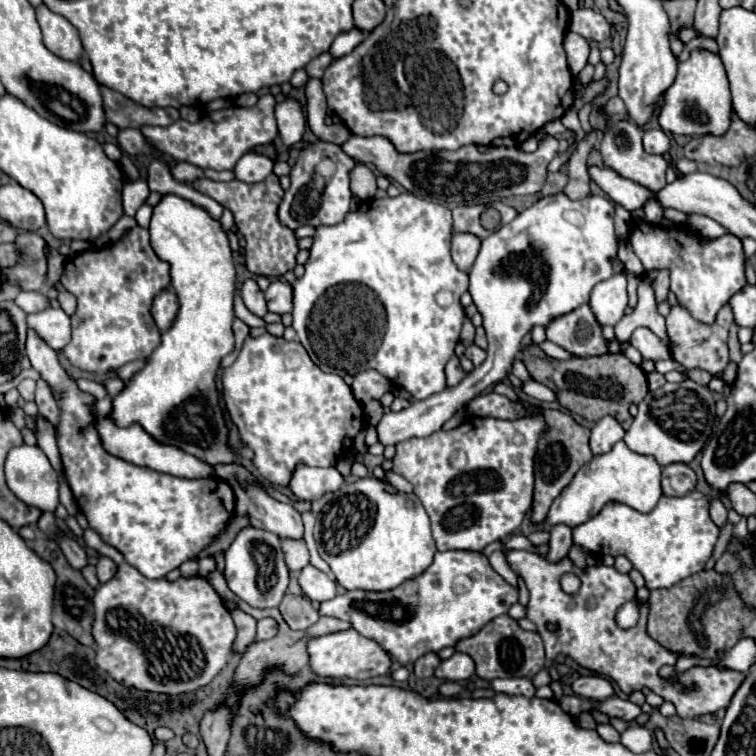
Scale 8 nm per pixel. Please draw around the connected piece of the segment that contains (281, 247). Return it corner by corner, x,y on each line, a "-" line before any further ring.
270,174
266,178
266,182
254,184
254,186
248,186
248,184
236,182
236,180
226,186
226,182
214,182
214,180
202,178
202,180
194,180
192,188
214,198
218,204
222,204
224,208
228,208
234,214
234,222
238,226
238,232
246,240
246,244
244,244
246,268
252,274
278,278
278,276
286,274
288,270
294,270
296,254
300,248
298,248
298,238
296,238
294,230
290,230
288,226
284,226
278,220
278,204
284,196
284,190
280,188
276,174

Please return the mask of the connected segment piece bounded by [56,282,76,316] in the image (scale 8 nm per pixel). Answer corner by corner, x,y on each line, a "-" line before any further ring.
58,282
56,284
56,290
58,290
58,302
60,302
60,306
62,306
62,310
70,316
70,314
74,314
74,308
76,308
76,298

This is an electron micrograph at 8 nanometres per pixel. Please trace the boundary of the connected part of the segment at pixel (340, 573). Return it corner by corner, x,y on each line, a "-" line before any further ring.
360,478
344,484
316,516
318,554
346,590
392,590
424,572
434,558
430,520
414,494
392,492
382,480

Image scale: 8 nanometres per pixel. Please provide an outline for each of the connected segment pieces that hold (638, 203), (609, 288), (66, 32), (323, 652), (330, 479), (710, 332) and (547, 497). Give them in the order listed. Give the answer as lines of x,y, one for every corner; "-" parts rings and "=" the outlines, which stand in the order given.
592,166
588,168
588,172
590,172
590,178
598,182
598,186
610,196
610,200
618,202
630,212
642,208
642,204
650,198
650,192
646,192
646,188
642,188
640,184
634,184
632,180
622,180
622,176
618,176
614,170
606,166
602,168
=
614,274
612,278
598,282
590,292
590,310
600,324
614,326
628,306
626,296
626,274
=
44,4
36,8
36,20
42,30
44,46
64,60
78,60
84,48
78,30
60,14
50,12
=
348,628
344,632
334,632
334,634
312,638
306,644
306,652
310,656
308,664
310,664
312,672
318,674
320,678
370,680
374,676
386,674
388,668
390,668
388,652
384,652
378,644
374,644
374,640
364,638
358,632
354,632
354,628
=
300,464
290,480
290,490
300,500
318,500
326,492
336,492
344,484
344,476
336,468
310,468
=
674,306
670,310
670,314
666,316
666,326
668,326
668,336
670,342
674,344
672,354
674,358
684,366
684,368
702,368
708,370
710,374
720,374
726,364
728,364
728,328
734,322
734,316
730,312
730,306
724,306
718,312
718,318
714,324
702,324
696,322
690,312
686,312
684,308
=
544,410
544,420
546,420
546,430
538,438
538,450
534,458
534,504
532,504
532,520
542,522
542,516
546,516
546,508
550,508
552,500
570,484
574,474
588,464
594,454
588,446
590,430
580,426
570,414
560,412
560,410

